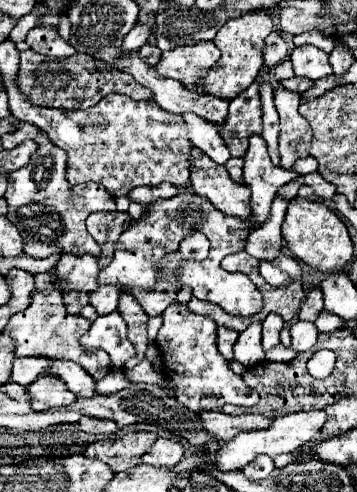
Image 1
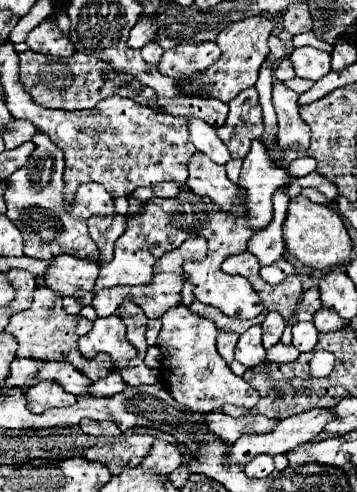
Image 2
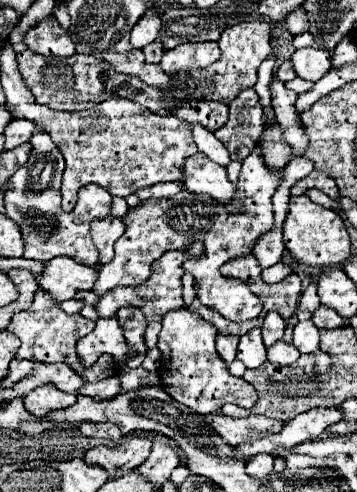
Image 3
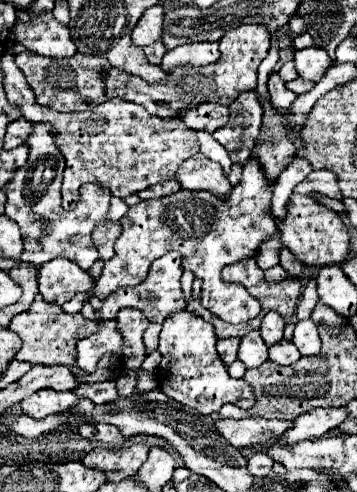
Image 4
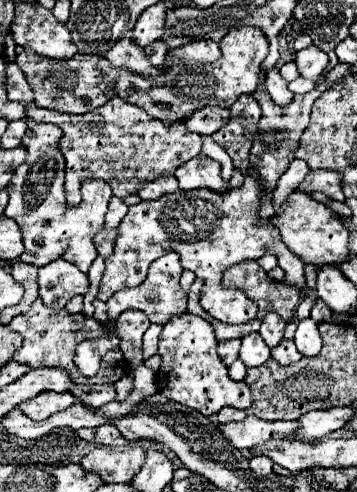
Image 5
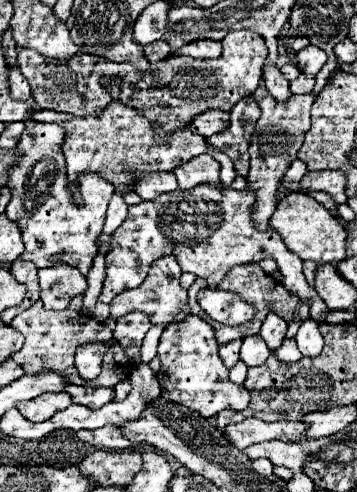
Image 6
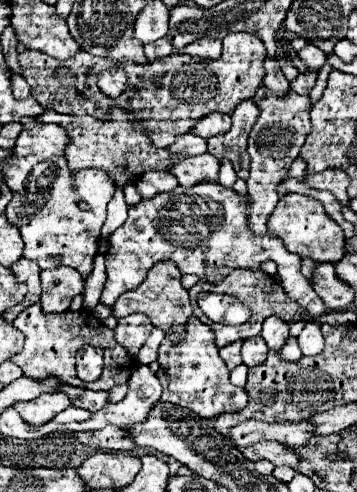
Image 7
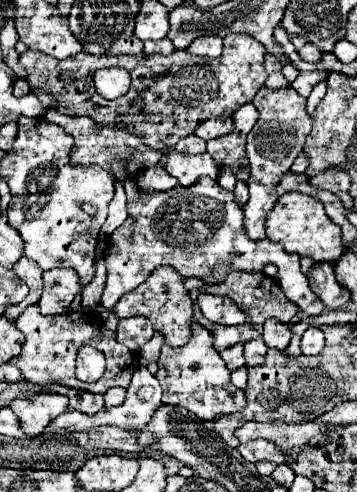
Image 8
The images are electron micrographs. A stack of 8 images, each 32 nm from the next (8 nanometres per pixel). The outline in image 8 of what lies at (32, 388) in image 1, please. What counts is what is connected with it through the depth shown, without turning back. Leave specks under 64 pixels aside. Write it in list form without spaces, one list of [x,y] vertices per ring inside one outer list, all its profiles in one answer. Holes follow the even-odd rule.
[[[38,394],[32,400],[14,400],[10,404],[26,434],[38,436],[58,414],[68,408],[68,398],[62,394]]]

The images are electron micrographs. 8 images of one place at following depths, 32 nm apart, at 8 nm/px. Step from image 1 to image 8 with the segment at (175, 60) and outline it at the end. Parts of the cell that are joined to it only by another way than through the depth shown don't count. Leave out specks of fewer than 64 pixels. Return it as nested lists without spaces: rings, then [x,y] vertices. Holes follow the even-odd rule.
[[[200,36],[186,48],[186,52],[194,54],[194,56],[218,58],[220,52],[222,52],[222,38],[218,38],[218,36]]]

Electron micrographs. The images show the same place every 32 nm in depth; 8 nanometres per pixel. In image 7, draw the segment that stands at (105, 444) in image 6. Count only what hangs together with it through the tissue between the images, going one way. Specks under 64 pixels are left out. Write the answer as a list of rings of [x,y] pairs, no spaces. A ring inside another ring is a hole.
[[[100,428],[100,430],[92,430],[92,432],[78,432],[76,438],[92,448],[100,448],[100,450],[134,450],[136,444],[132,442],[132,438],[120,430],[120,428]]]

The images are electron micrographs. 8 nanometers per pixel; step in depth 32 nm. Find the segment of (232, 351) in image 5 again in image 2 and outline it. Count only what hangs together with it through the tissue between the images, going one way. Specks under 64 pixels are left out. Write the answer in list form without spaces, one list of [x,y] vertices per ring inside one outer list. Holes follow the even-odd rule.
[[[218,332],[218,352],[228,364],[232,364],[232,360],[234,360],[236,342],[238,342],[236,332]]]

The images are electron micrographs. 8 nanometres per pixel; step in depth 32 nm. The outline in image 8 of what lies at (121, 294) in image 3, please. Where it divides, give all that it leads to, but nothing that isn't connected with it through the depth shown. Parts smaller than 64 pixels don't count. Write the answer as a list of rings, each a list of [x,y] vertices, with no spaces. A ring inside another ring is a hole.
[[[168,266],[156,268],[156,272],[152,272],[152,276],[148,276],[148,280],[144,284],[140,284],[136,290],[124,294],[118,300],[118,304],[114,308],[114,314],[116,316],[142,314],[142,316],[150,318],[154,330],[162,332],[170,346],[182,346],[190,338],[192,300],[188,296],[188,290],[182,284],[182,276],[174,268],[168,268]]]

